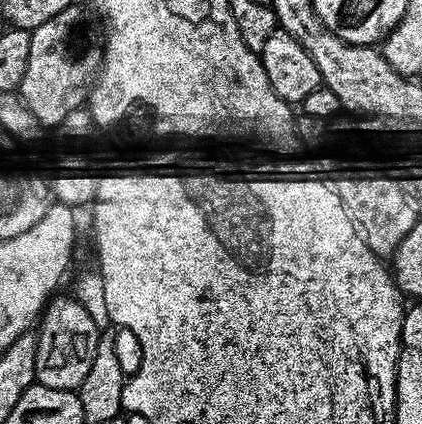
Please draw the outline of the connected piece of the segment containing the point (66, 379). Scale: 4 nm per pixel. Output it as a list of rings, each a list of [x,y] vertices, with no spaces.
[[[54,297],[46,305],[35,334],[37,382],[47,388],[76,391],[83,384],[83,376],[87,376],[91,368],[98,337],[99,327],[95,320],[91,320],[91,316],[87,316],[87,308],[83,308],[76,297]]]

